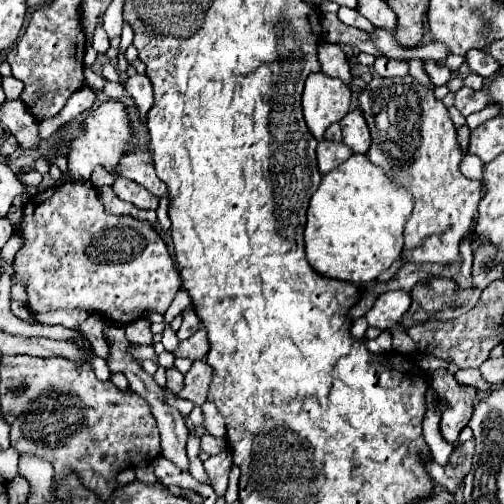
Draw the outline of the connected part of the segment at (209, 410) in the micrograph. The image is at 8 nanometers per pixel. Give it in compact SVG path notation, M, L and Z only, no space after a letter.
M205 402L205 406L201 410L203 410L203 416L205 416L203 426L207 428L207 432L211 436L217 436L217 438L225 436L225 418L217 412L217 408L213 408L211 402Z

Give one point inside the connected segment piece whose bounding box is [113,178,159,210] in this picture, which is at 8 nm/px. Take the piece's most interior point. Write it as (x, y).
(127, 190)

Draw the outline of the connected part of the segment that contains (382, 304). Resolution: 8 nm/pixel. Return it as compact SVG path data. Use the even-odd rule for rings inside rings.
M385 292L377 298L375 306L365 314L369 326L387 330L387 328L395 328L403 316L407 314L411 306L411 296L407 292Z

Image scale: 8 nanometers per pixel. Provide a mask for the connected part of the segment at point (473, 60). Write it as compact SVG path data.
M469 50L465 58L467 58L467 64L469 64L471 72L475 72L475 74L479 74L483 78L493 76L495 72L501 70L501 64L493 56L489 56L489 54L481 52L481 50Z

